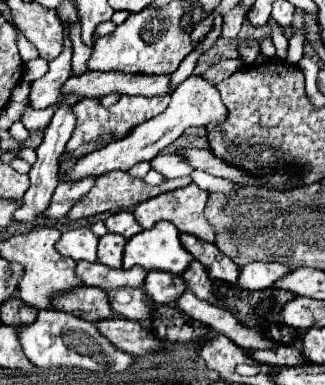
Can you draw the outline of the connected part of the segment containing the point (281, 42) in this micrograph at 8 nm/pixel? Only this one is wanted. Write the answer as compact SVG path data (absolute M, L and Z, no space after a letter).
M270 19L268 23L272 29L271 37L272 37L273 44L276 48L275 58L286 59L289 40L282 35L283 33L277 27L278 25L275 20Z

